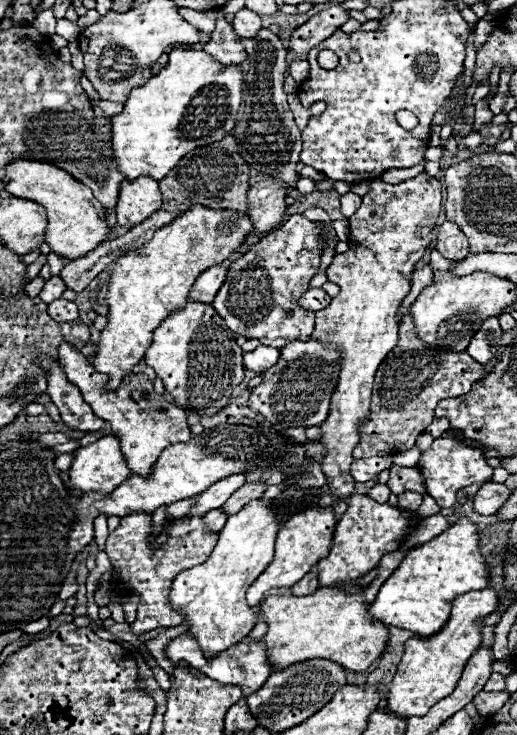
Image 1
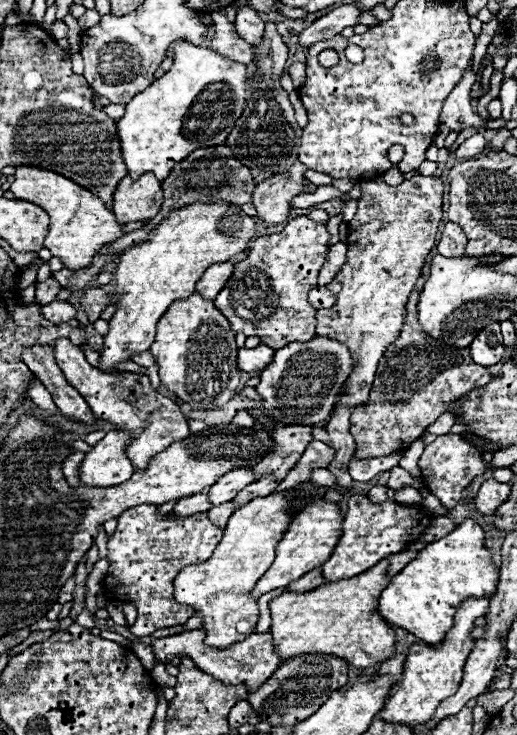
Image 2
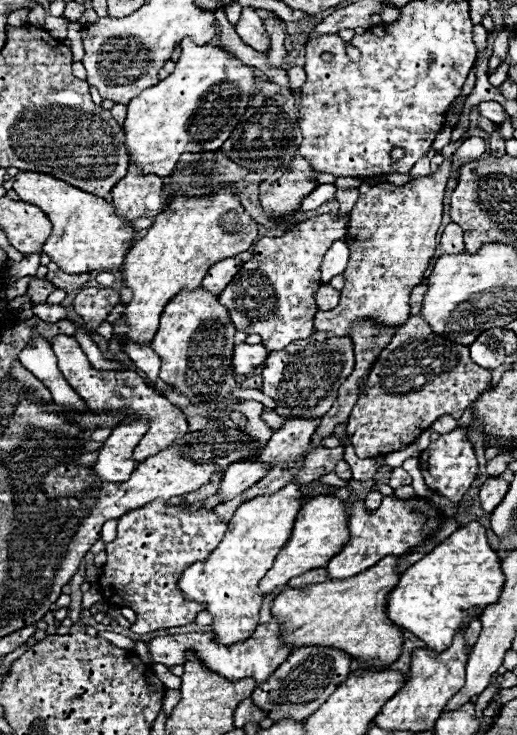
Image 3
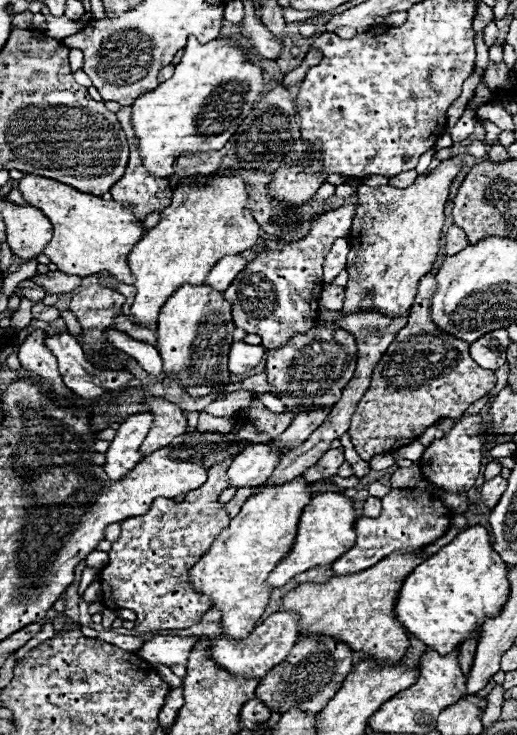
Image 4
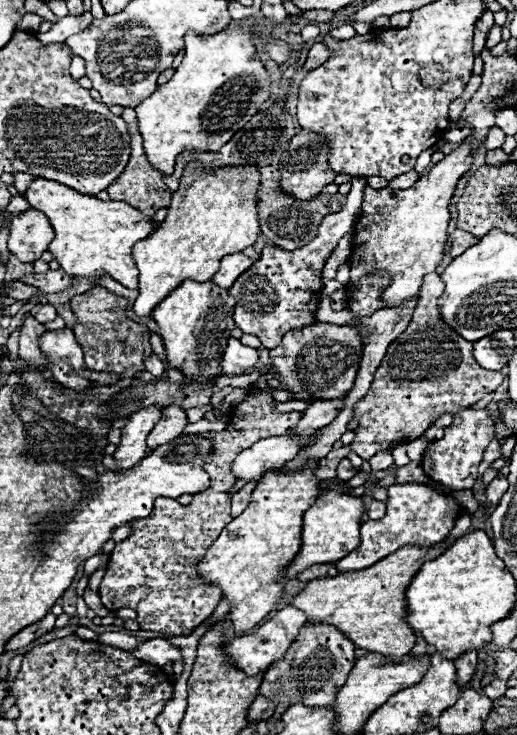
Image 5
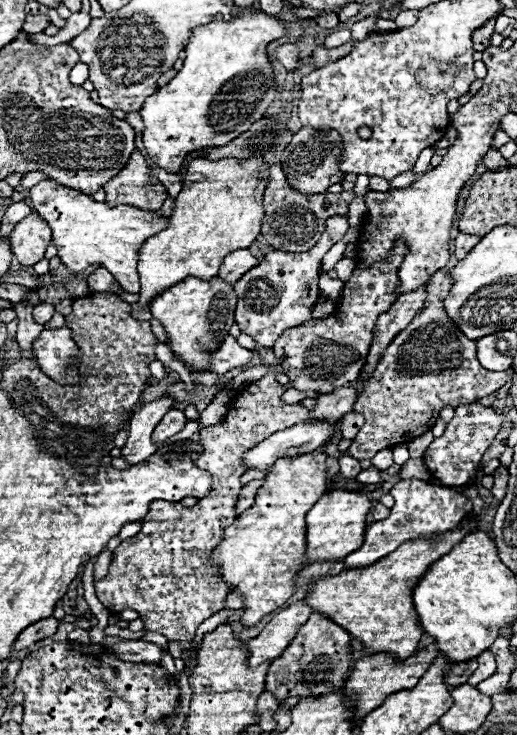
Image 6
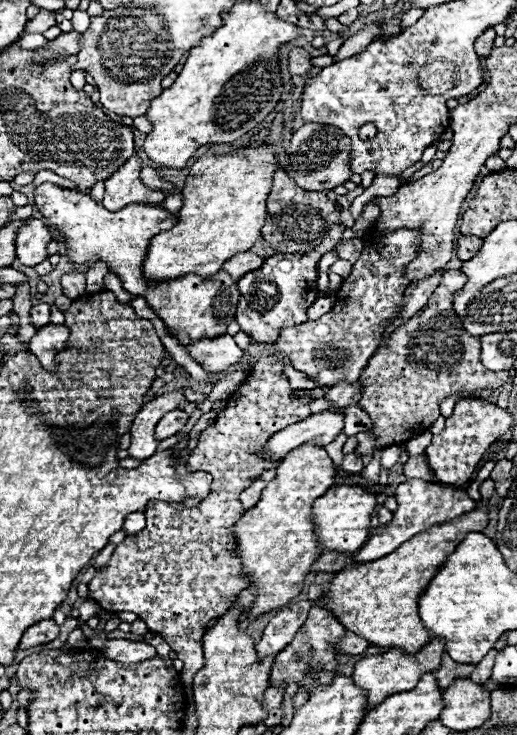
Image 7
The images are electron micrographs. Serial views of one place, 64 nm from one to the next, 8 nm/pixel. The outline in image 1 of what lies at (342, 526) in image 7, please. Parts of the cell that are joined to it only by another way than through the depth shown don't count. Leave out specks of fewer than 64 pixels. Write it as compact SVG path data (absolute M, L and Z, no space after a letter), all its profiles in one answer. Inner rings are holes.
M316 506L316 508L310 508L302 514L292 516L278 532L276 554L274 554L272 564L248 588L248 592L246 592L248 604L258 606L262 600L262 594L266 594L270 588L282 588L282 586L290 588L290 584L296 584L306 572L310 572L312 566L318 564L318 560L322 560L322 556L326 556L326 552L330 552L336 524L338 524L338 516L334 514L332 506L328 506L328 508Z

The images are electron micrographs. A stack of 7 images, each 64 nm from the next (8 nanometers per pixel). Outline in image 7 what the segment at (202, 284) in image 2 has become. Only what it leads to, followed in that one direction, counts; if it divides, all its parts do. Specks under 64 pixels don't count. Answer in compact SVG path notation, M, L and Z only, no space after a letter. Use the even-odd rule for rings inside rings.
M240 252L240 254L232 256L222 268L224 268L234 280L238 280L238 278L244 276L246 272L252 272L252 270L262 268L262 264L264 264L264 258L262 258L262 256L258 256L258 254L254 254L254 252Z

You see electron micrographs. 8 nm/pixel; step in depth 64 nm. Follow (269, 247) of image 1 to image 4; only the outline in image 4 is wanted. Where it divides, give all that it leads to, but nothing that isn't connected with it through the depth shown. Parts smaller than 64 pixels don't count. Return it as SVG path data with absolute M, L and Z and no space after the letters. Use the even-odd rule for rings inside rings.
M360 182L354 186L354 194L352 198L346 198L344 204L338 210L326 212L324 216L318 216L312 222L312 230L304 240L292 242L292 244L284 244L278 240L262 240L258 246L258 256L256 260L252 260L238 276L236 280L230 284L230 288L224 292L224 296L232 302L232 316L234 316L234 324L236 328L242 328L248 334L258 334L262 338L262 346L268 350L274 348L282 348L290 336L294 334L304 334L308 332L312 326L316 326L318 320L318 300L320 300L320 292L322 292L322 264L326 254L330 252L332 244L336 238L344 238L350 234L352 228L352 218L358 206L358 190Z

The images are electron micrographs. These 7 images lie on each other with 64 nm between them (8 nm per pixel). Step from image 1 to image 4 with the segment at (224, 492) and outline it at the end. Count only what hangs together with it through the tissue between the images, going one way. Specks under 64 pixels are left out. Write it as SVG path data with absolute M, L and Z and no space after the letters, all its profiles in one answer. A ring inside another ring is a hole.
M270 442L246 446L238 456L234 456L228 468L230 486L244 488L264 484L286 452L286 448L274 448Z

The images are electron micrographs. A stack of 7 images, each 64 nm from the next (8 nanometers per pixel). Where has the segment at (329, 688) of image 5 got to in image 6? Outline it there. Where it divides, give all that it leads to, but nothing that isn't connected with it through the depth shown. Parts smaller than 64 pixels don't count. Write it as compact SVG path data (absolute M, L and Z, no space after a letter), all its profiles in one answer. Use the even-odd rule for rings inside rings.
M312 612L308 622L302 624L296 638L290 642L286 652L278 656L270 664L266 676L266 690L272 692L278 700L286 700L290 696L322 696L330 694L346 680L346 672L350 668L350 634L334 624L330 618L320 616L320 612Z

